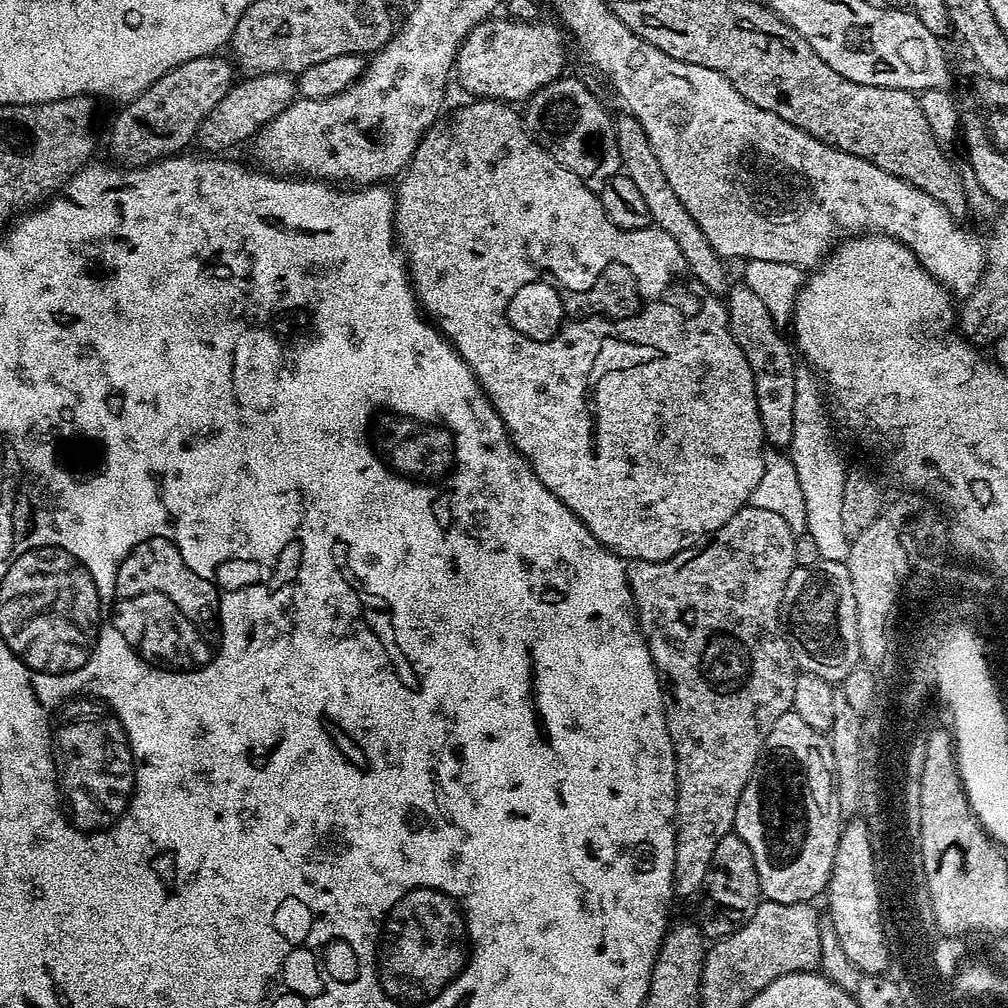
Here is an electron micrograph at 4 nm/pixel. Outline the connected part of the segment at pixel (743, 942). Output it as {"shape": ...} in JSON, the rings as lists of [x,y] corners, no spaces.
{"shape":[[[760,900],[758,910],[737,927],[740,933],[740,980],[759,988],[760,984],[770,986],[778,978],[795,972],[815,972],[820,968],[822,938],[819,926],[822,919],[812,909],[811,903],[783,904],[773,900]]]}

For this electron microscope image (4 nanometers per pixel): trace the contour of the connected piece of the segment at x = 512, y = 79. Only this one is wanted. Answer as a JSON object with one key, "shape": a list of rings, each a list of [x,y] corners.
{"shape":[[[489,18],[473,28],[456,55],[455,71],[460,72],[460,80],[464,88],[476,98],[499,100],[501,102],[527,101],[541,88],[561,79],[564,68],[564,40],[560,37],[561,29],[552,24],[519,24],[516,20],[500,20]]]}

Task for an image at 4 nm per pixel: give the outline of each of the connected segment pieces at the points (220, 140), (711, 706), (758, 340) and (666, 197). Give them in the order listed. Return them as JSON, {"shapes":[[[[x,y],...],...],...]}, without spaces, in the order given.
{"shapes":[[[[289,73],[245,77],[237,81],[218,102],[211,114],[203,120],[197,132],[197,145],[208,154],[220,154],[246,139],[253,139],[265,125],[293,103],[298,96],[298,86]]],[[[745,506],[738,509],[711,537],[712,541],[697,556],[690,557],[685,564],[685,557],[678,555],[671,556],[668,560],[634,560],[627,565],[628,585],[632,591],[632,603],[636,610],[636,618],[640,622],[640,632],[644,635],[644,640],[648,644],[656,672],[666,685],[667,703],[664,705],[664,717],[668,723],[668,732],[673,738],[685,736],[688,740],[696,739],[689,742],[689,752],[681,751],[679,753],[679,775],[681,777],[693,776],[698,787],[709,788],[712,791],[681,791],[676,798],[678,823],[676,826],[676,861],[674,862],[672,887],[677,897],[692,896],[695,892],[699,893],[703,889],[704,879],[710,870],[710,858],[714,858],[714,846],[718,846],[718,842],[722,842],[722,838],[733,831],[735,812],[738,810],[741,790],[747,786],[752,777],[755,766],[763,753],[766,738],[770,734],[770,730],[774,730],[774,722],[778,722],[778,718],[782,718],[782,714],[793,711],[794,686],[796,685],[798,669],[796,659],[792,657],[789,637],[782,627],[782,609],[784,607],[786,582],[790,578],[792,569],[796,567],[796,559],[794,558],[796,537],[797,535],[792,532],[786,520],[779,517],[778,514],[774,514],[770,510]]],[[[733,283],[726,296],[726,307],[730,334],[734,342],[738,342],[742,354],[746,354],[746,362],[750,362],[754,374],[754,394],[758,398],[758,414],[765,441],[773,449],[787,449],[794,438],[794,398],[798,383],[793,345],[784,341],[783,334],[776,329],[779,328],[778,321],[772,317],[768,304],[751,287],[744,285],[743,288]]],[[[624,114],[621,120],[617,119],[614,124],[614,135],[620,151],[623,171],[630,178],[630,182],[638,186],[642,198],[646,198],[646,206],[652,215],[652,224],[661,228],[666,234],[670,234],[674,242],[678,242],[678,250],[682,250],[682,258],[686,258],[694,278],[698,278],[698,282],[702,282],[702,286],[706,286],[706,290],[710,290],[715,296],[723,297],[730,288],[728,268],[724,265],[727,264],[725,257],[717,254],[712,243],[706,238],[706,234],[702,234],[694,218],[690,218],[686,206],[678,202],[678,194],[670,190],[670,182],[666,180],[662,166],[658,166],[658,158],[635,116]]]]}

